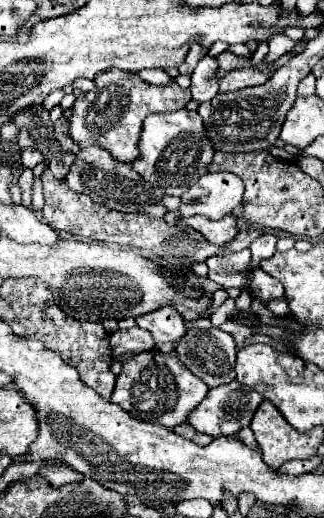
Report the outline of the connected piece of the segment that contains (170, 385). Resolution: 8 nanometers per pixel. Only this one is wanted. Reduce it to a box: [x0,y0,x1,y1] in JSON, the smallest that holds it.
[110,350,206,428]

